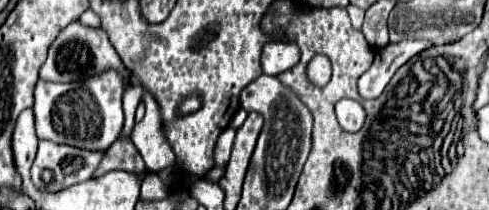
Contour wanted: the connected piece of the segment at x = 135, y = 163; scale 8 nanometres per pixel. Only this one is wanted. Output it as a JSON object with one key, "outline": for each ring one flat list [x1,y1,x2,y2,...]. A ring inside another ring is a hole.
{"outline":[[117,139,111,149,101,159,97,171,93,173,93,179,101,177,109,171,127,171,127,173,139,173,143,175,147,171,137,147,131,143,131,139]]}

